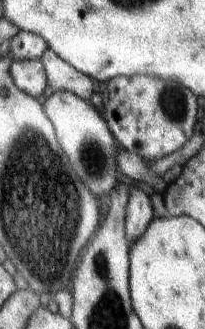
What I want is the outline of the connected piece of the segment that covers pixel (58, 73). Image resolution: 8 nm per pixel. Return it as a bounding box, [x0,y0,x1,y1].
[40,49,100,102]

